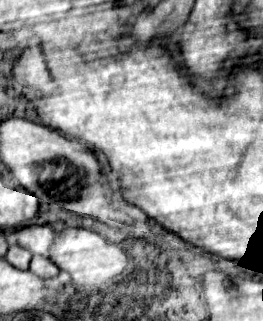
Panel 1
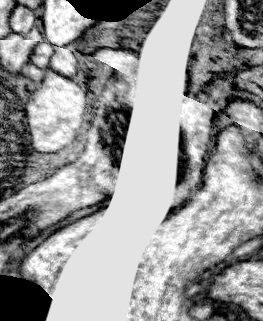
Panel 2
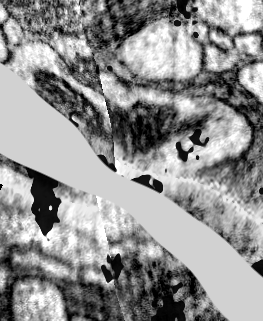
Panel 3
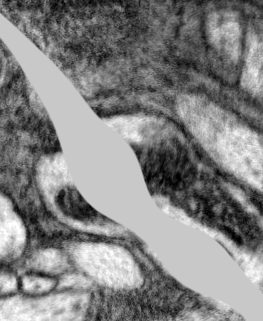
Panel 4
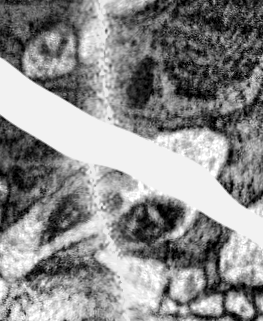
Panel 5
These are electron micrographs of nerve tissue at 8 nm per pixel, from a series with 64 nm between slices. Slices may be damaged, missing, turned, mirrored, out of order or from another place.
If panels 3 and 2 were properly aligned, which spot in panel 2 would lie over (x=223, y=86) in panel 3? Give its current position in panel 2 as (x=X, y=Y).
(x=90, y=72)

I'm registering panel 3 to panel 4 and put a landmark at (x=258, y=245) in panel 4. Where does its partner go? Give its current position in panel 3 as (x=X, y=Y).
(x=45, y=79)

